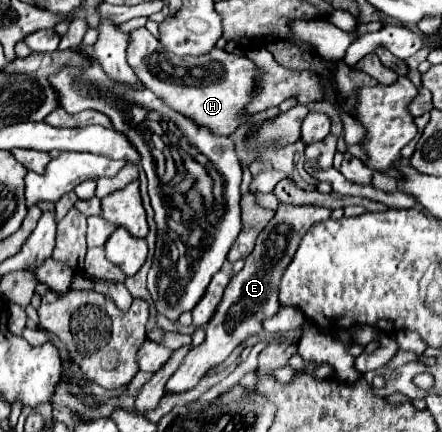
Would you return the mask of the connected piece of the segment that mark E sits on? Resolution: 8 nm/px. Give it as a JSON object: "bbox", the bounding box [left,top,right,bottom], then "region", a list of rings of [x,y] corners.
{"bbox":[167,205,331,391],"region":[[[279,205],[275,217],[267,223],[267,227],[261,231],[257,237],[253,253],[245,259],[245,267],[231,279],[227,285],[221,303],[217,305],[215,315],[211,321],[205,325],[207,337],[201,345],[197,345],[181,363],[181,367],[173,373],[173,377],[167,381],[167,391],[185,391],[197,385],[197,381],[211,369],[213,365],[219,365],[225,361],[231,351],[241,345],[247,337],[259,335],[263,331],[263,321],[273,317],[281,303],[279,303],[279,285],[285,269],[293,261],[293,255],[299,247],[301,237],[305,231],[319,221],[329,219],[331,211],[325,207],[315,207],[315,205],[305,205],[305,207],[293,207],[293,205]]]}

